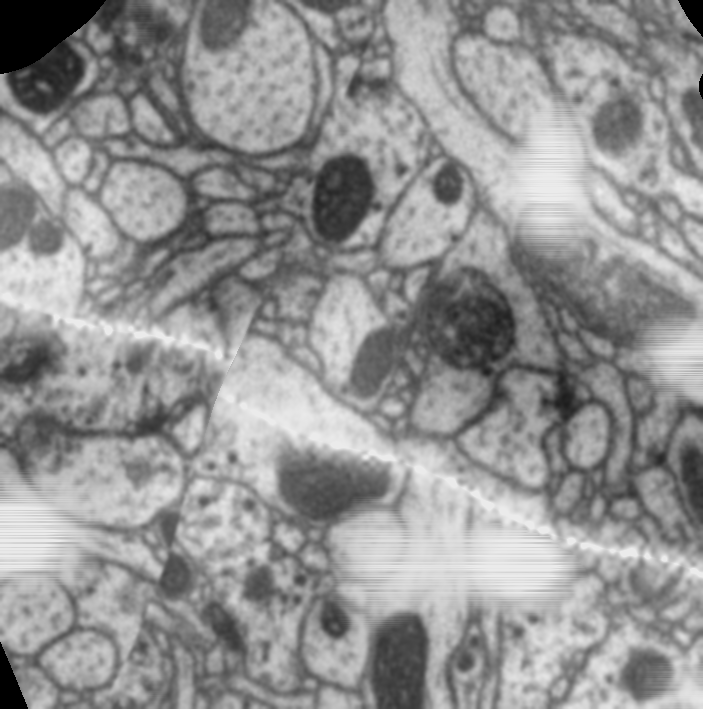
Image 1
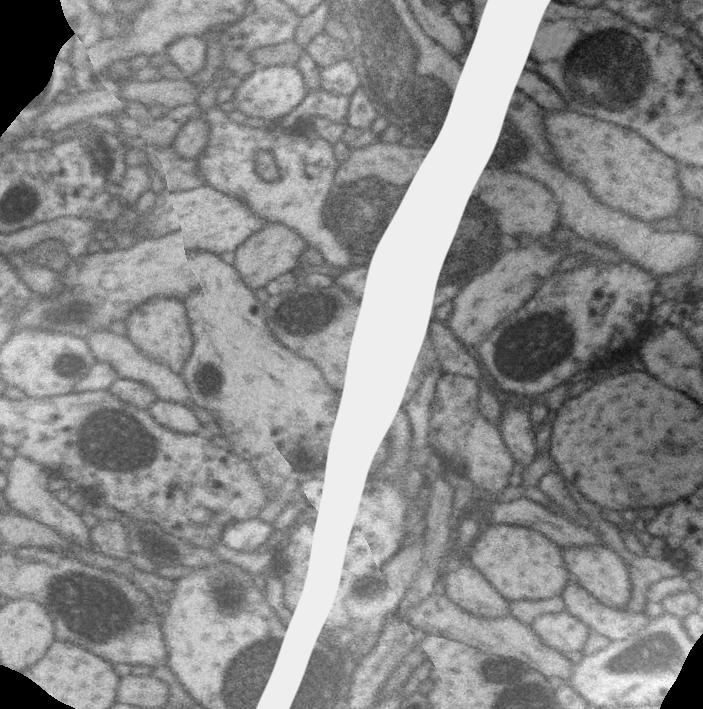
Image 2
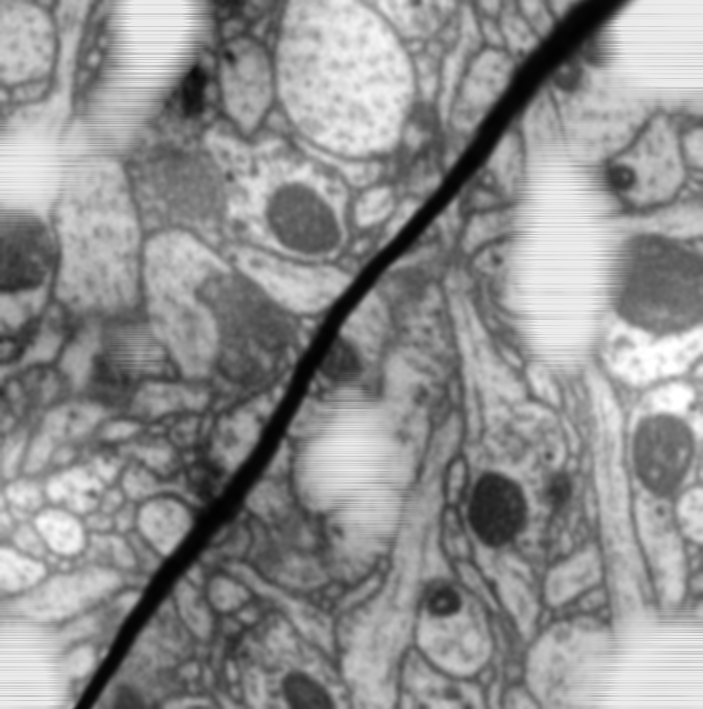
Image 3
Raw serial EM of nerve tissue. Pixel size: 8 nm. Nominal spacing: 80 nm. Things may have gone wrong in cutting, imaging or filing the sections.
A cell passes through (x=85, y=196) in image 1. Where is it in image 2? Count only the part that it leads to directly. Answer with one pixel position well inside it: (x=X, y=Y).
(x=469, y=589)

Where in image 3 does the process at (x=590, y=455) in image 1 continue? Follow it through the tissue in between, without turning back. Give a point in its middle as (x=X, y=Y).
(x=173, y=528)

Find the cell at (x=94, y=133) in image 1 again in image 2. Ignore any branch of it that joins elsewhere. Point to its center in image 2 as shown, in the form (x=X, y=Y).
(x=601, y=571)

